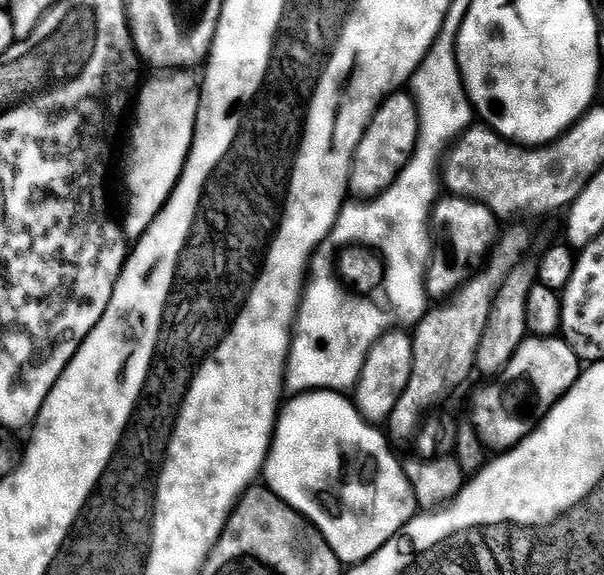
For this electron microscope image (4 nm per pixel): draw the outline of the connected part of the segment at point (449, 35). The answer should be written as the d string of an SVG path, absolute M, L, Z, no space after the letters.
M448 18L443 21L443 29L409 81L409 92L419 114L419 137L407 164L392 181L395 192L384 192L383 195L374 197L371 201L375 208L363 206L363 212L351 212L351 216L344 216L340 212L332 226L335 229L335 240L339 240L339 244L347 244L347 240L363 240L363 244L379 248L379 256L375 256L375 260L367 264L367 276L363 276L363 272L359 272L359 276L351 276L351 280L363 280L363 284L359 284L359 292L347 292L347 288L343 288L343 284L339 284L339 280L331 276L331 248L323 248L323 252L317 249L311 255L303 299L299 302L299 311L291 334L291 353L287 355L285 388L288 393L329 391L343 394L354 389L359 381L359 371L367 361L367 354L372 346L386 332L410 329L429 311L426 277L433 247L433 232L429 225L431 210L441 196L441 165L452 143L473 124L471 101L467 98L467 92L463 88L463 75L459 73L459 64L455 61L458 29L453 20Z

